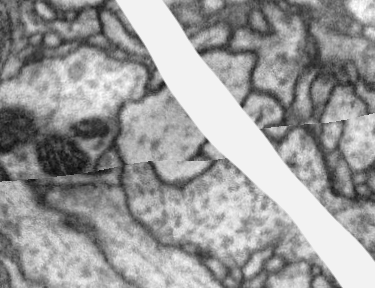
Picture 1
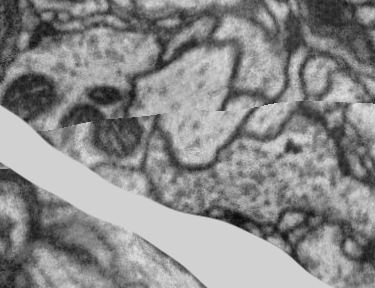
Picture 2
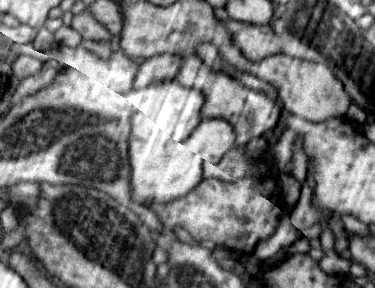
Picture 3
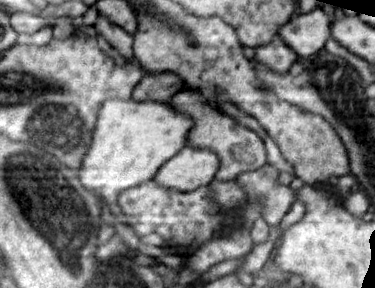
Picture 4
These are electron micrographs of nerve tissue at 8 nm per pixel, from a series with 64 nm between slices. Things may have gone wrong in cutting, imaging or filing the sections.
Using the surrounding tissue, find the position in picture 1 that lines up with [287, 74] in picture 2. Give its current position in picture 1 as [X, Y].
[294, 86]

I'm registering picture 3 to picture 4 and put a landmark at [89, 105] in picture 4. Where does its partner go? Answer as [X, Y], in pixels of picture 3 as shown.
[112, 128]

